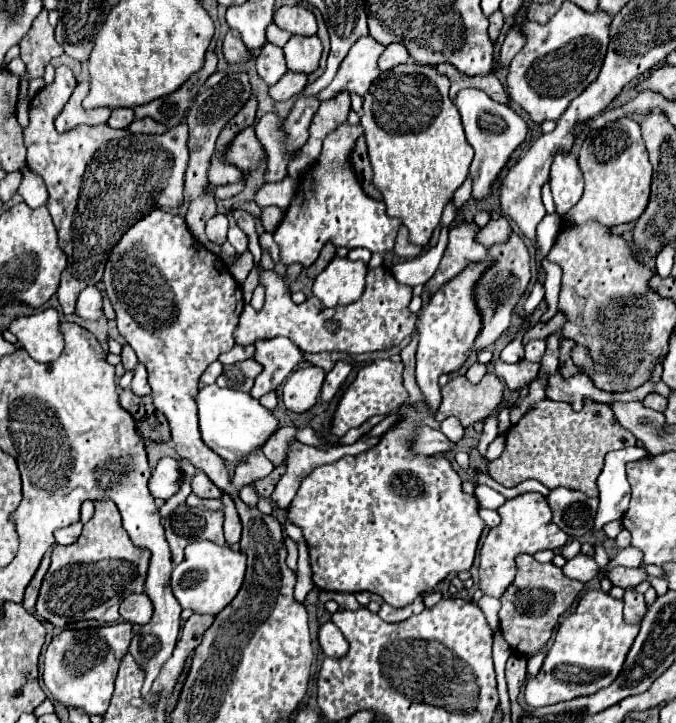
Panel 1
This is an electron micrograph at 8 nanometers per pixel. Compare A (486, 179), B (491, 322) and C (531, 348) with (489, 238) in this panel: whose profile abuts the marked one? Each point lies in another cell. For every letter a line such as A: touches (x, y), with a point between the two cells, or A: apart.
A: apart
B: touches (502, 241)
C: apart

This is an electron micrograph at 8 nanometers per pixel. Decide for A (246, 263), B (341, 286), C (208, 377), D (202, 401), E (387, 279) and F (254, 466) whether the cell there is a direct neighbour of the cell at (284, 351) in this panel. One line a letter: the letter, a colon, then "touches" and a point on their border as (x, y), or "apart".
A: apart
B: apart
C: apart
D: touches (252, 397)
E: touches (282, 336)
F: apart

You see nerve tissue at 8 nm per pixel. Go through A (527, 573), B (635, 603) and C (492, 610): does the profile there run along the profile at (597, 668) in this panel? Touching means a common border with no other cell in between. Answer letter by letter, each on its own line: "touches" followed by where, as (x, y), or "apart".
A: touches (562, 616)
B: touches (624, 615)
C: apart

